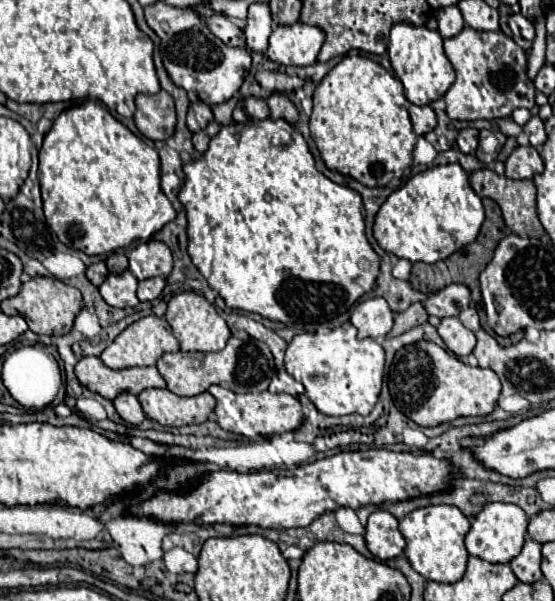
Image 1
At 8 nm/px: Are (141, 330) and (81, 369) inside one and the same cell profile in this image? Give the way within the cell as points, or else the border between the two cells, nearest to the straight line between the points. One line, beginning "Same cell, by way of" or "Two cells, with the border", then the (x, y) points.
Two cells, with the border (99, 358), (103, 361), (103, 364), (105, 364), (105, 366), (108, 366), (113, 370), (124, 370), (127, 368), (147, 367), (156, 365)

